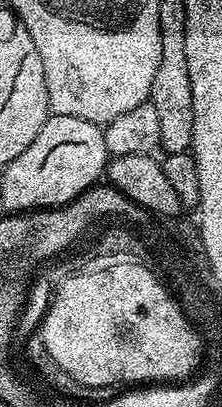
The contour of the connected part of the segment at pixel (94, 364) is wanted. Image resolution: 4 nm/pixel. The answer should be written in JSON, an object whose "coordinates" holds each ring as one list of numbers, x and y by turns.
{"coordinates":[[129,262,126,264,108,264,97,272,95,270,81,270,76,273,75,278,68,279,68,284,60,292,60,301,52,307,52,312,42,318,42,323,38,328,40,341,46,346,49,358,61,368,70,378,82,382,82,386,148,386,153,382,180,382,191,377,192,371,196,368,198,356,194,352,194,338,188,333,188,328,183,328,182,324,186,320,181,305,174,299,173,293,159,280,157,273,146,265]]}

